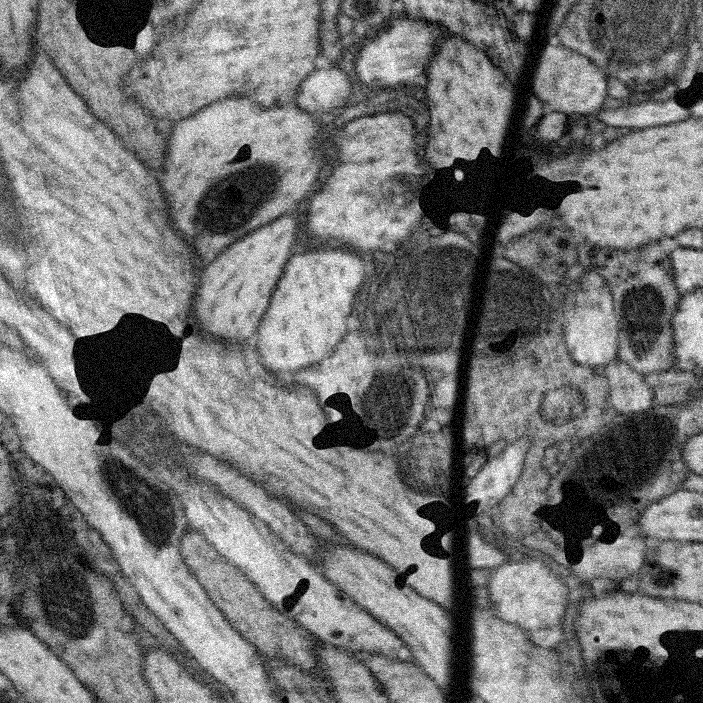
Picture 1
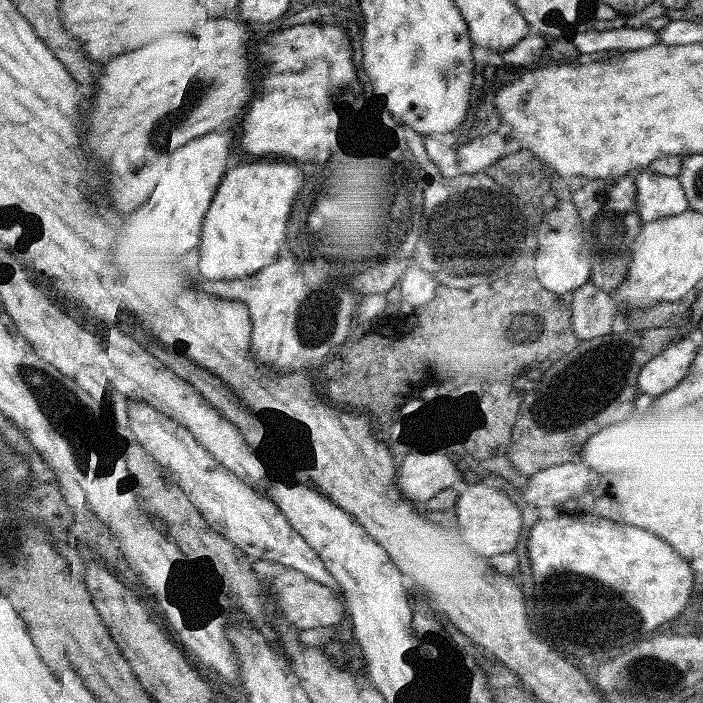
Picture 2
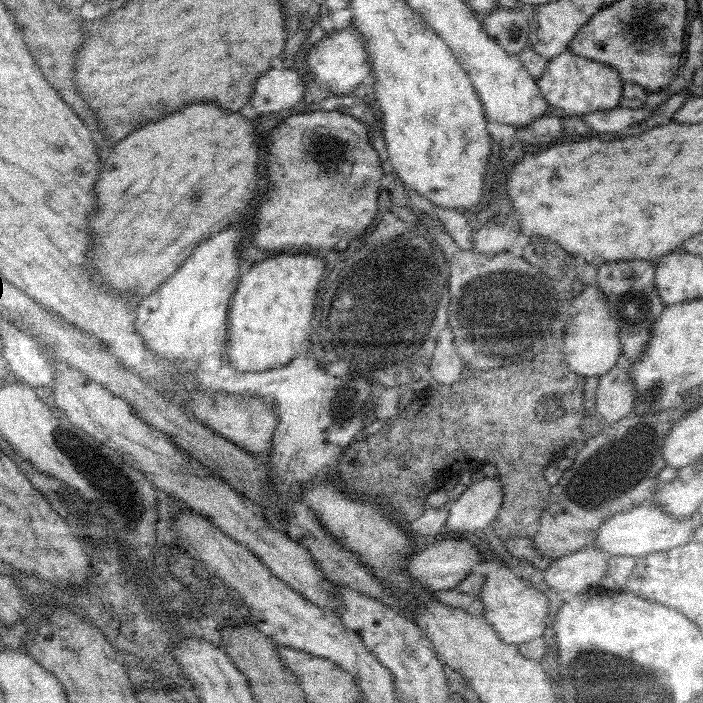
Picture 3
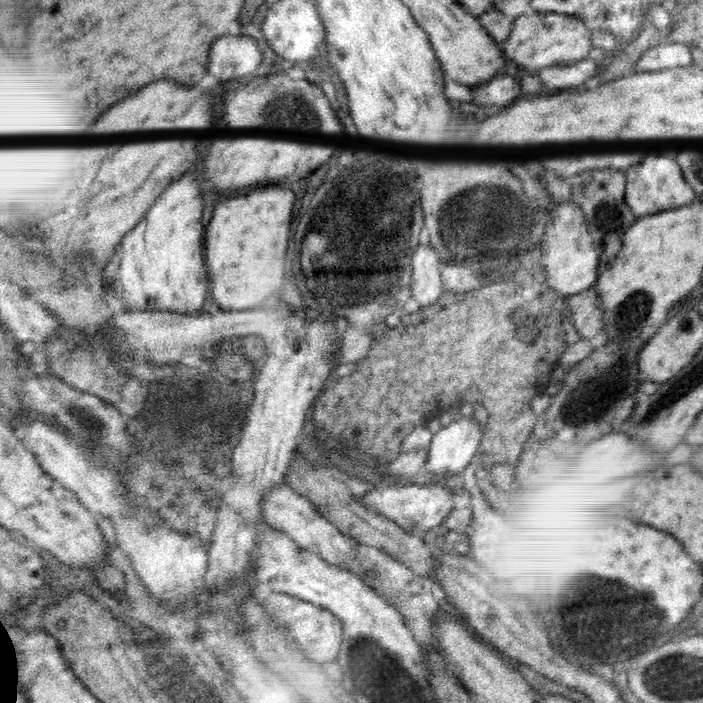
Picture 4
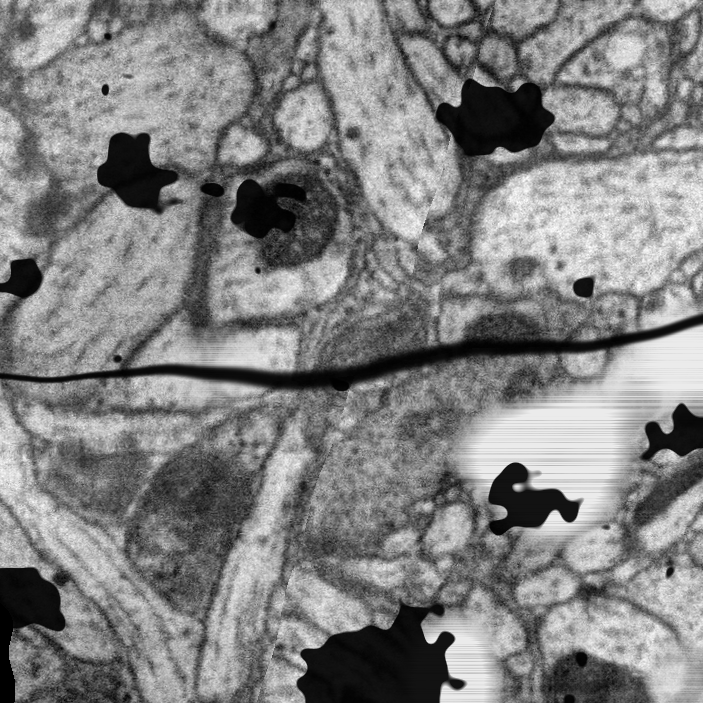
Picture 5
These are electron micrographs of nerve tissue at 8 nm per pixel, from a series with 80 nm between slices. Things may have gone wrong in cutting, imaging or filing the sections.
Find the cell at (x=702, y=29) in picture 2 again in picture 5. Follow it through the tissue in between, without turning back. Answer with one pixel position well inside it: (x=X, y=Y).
(x=684, y=137)

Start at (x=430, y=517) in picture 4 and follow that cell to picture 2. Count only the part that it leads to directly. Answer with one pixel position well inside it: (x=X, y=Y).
(x=423, y=474)

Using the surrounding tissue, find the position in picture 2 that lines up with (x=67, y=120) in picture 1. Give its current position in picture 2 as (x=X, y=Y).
(x=17, y=41)

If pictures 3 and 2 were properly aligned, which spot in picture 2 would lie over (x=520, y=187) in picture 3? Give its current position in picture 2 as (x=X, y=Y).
(x=495, y=107)

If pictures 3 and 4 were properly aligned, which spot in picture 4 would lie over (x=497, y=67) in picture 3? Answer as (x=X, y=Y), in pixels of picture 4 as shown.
(x=461, y=28)

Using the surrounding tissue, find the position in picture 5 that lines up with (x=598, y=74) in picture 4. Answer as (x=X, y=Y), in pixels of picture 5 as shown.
(x=622, y=146)

